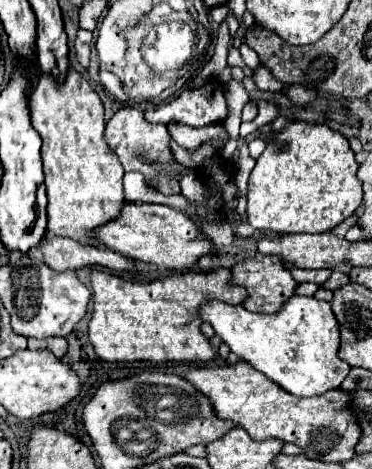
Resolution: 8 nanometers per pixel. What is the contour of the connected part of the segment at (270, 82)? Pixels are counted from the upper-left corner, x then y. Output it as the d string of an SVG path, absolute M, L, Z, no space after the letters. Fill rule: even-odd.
M260 66L258 70L254 70L254 82L256 82L256 86L260 88L260 90L270 90L272 94L278 94L278 92L284 92L284 84L282 82L278 82L274 76L272 76L272 72L268 70L268 68L264 68L264 66Z

